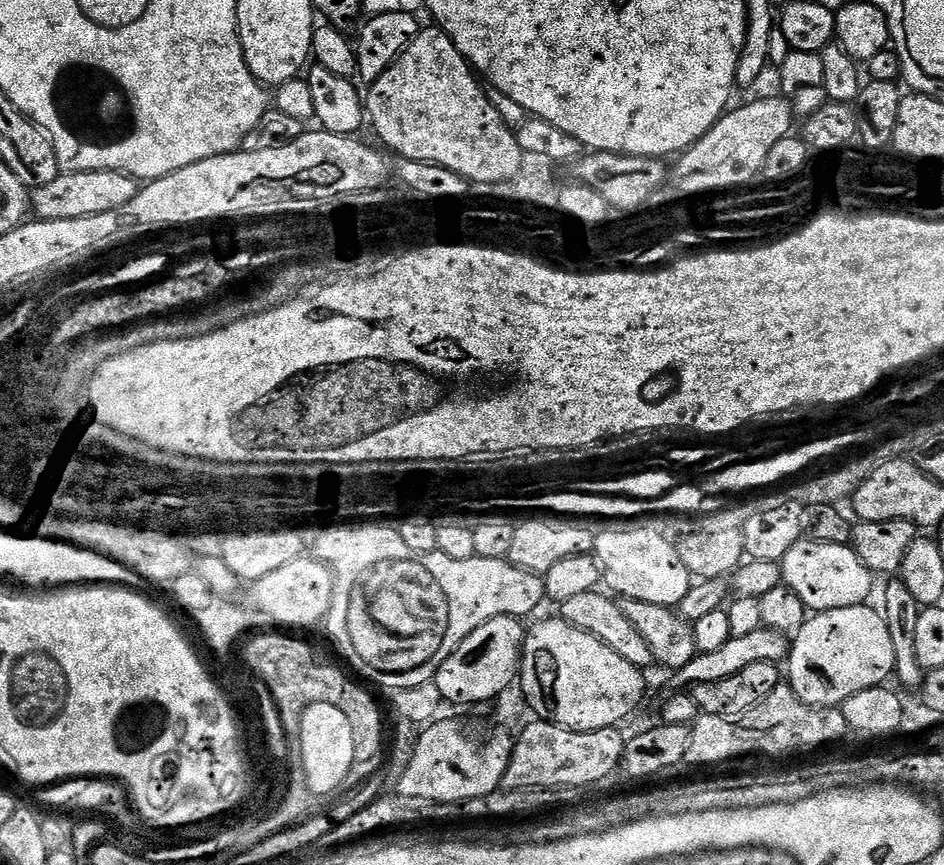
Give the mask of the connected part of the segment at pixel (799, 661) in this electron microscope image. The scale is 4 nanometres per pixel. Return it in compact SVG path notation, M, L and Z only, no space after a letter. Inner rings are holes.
M859 604L842 610L826 610L809 615L804 625L791 637L786 657L786 682L812 708L840 708L854 694L879 688L887 676L895 673L894 645L890 640L887 623L872 606Z

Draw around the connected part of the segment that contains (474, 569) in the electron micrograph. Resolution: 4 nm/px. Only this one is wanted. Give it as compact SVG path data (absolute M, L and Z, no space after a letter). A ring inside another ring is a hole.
M435 551L428 552L428 568L440 578L442 586L446 588L446 592L450 596L452 622L450 622L450 634L446 636L446 642L444 642L444 650L436 658L434 666L412 672L406 678L396 678L396 682L392 682L392 678L386 678L379 685L381 689L417 688L423 684L433 683L430 674L436 676L442 662L446 662L446 658L450 658L450 654L454 654L454 650L458 645L470 633L478 630L478 626L482 626L487 620L495 616L525 618L524 616L530 615L540 603L545 603L546 600L543 579L535 572L529 572L526 569L514 566L506 558L495 560L494 558L482 558L476 555L469 560L455 560L454 558L446 558L446 554Z

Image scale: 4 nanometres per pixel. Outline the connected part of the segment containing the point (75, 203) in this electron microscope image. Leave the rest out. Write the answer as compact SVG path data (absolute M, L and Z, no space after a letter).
M90 170L89 172L64 172L54 182L31 189L30 208L39 219L86 218L90 214L106 214L118 206L126 206L134 198L138 187L135 176L114 170Z

